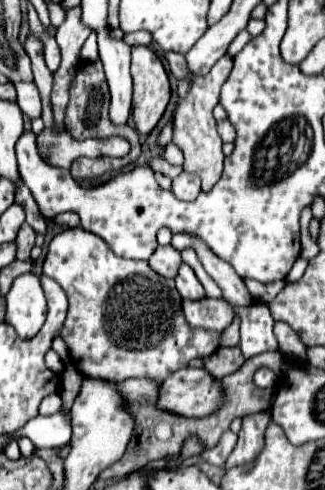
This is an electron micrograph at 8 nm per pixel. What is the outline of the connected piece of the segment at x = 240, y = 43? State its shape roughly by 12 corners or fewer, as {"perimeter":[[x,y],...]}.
{"perimeter":[[243,29],[231,41],[227,55],[235,57],[251,41],[251,35]]}

